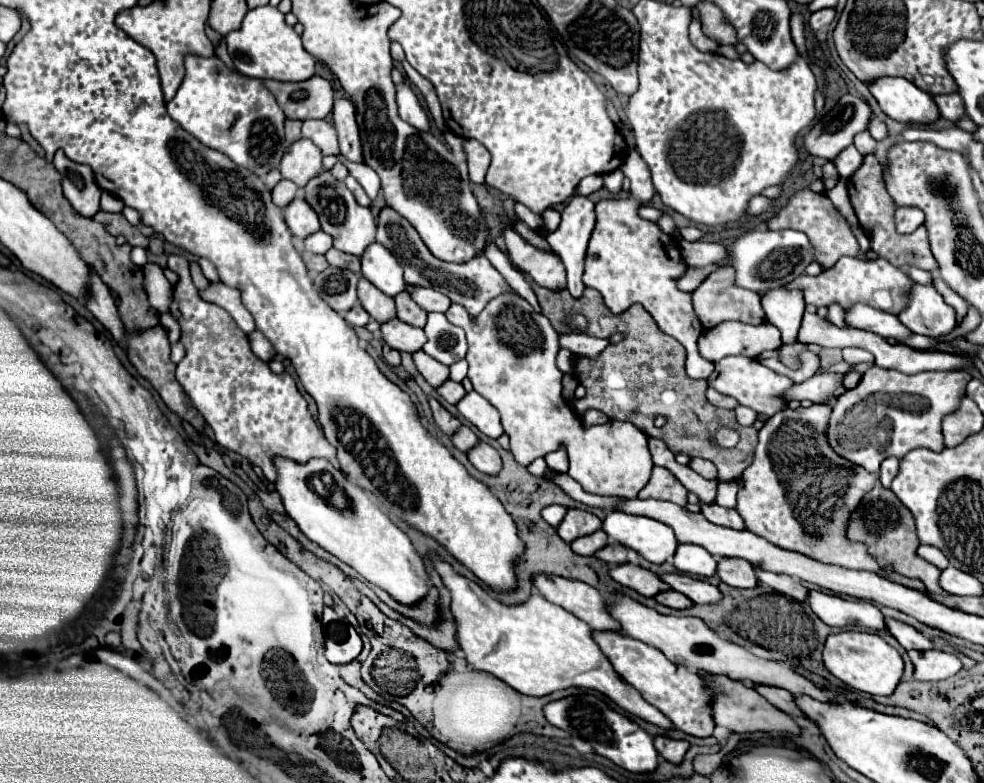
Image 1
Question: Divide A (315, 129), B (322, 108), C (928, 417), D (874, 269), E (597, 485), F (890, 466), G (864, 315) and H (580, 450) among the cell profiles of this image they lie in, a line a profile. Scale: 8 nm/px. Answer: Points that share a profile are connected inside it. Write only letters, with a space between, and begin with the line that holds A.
A
B
C
D
E H
F
G

